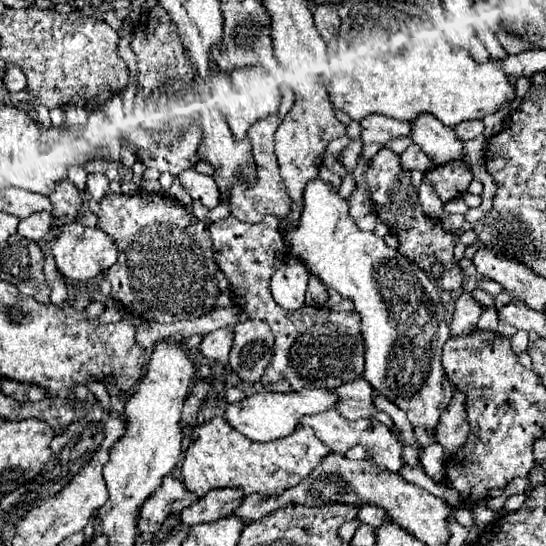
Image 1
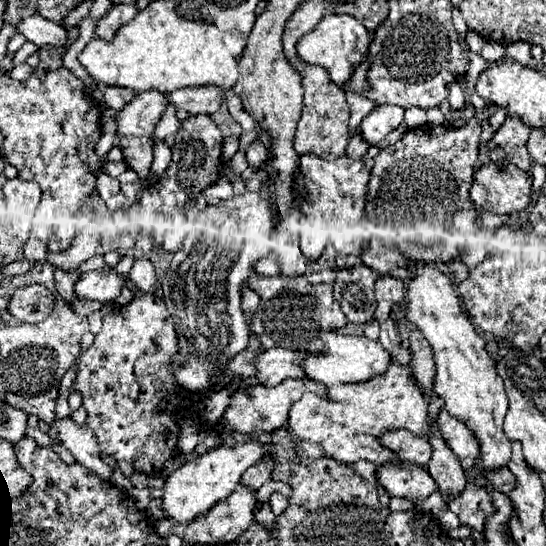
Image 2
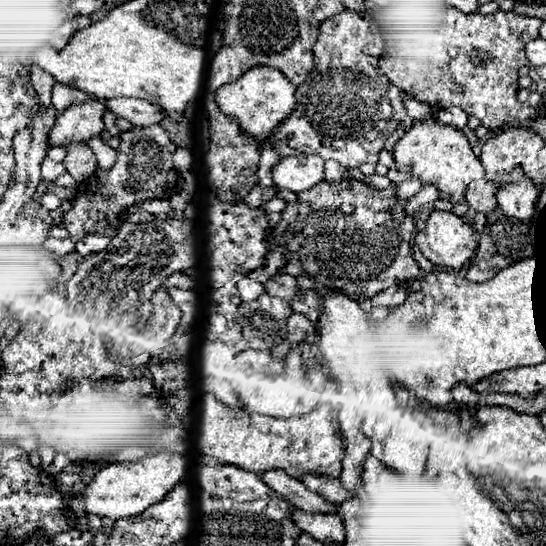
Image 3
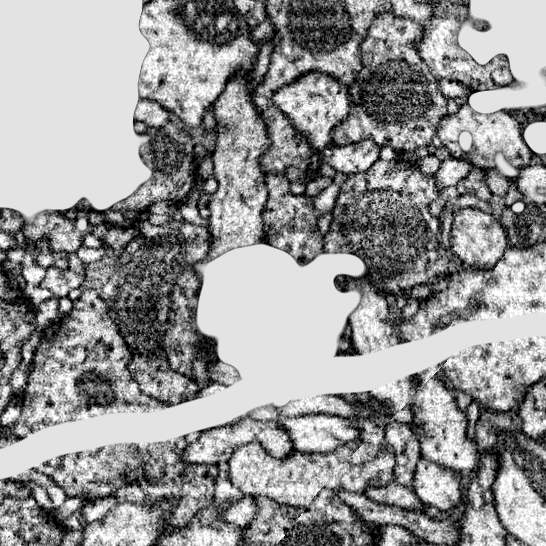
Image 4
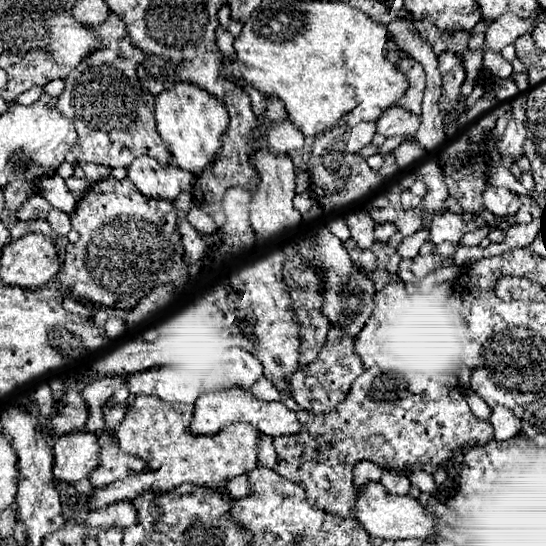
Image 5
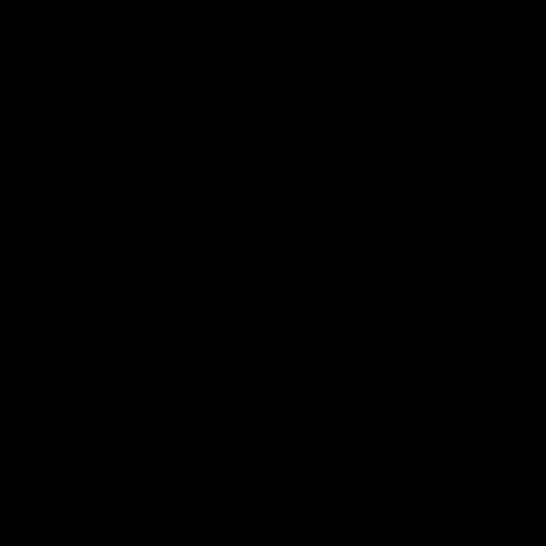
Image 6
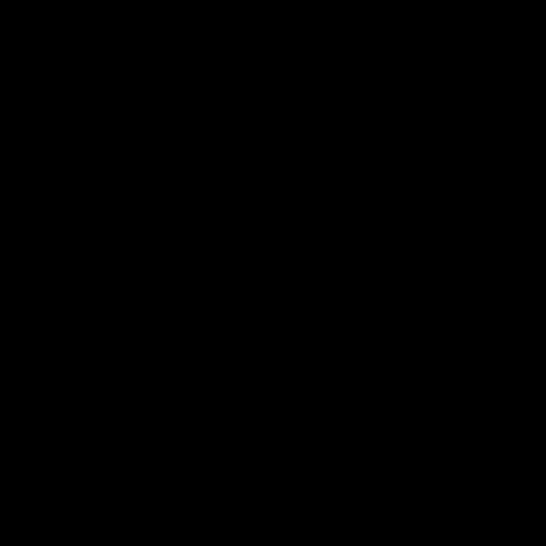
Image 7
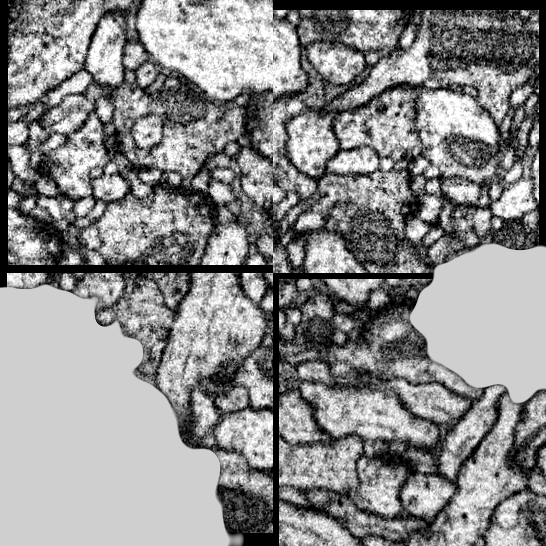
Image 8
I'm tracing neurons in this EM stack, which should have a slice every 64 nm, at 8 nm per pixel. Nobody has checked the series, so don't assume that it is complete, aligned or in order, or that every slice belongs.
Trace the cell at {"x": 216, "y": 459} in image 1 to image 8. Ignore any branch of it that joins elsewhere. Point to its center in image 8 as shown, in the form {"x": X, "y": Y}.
{"x": 268, "y": 443}

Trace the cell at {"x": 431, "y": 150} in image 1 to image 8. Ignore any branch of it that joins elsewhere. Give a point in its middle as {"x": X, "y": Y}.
{"x": 71, "y": 115}

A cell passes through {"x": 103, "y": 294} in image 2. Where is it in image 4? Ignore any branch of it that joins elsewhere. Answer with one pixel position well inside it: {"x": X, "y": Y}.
{"x": 60, "y": 281}

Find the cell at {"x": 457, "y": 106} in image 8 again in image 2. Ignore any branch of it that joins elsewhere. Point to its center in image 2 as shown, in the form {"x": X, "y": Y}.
{"x": 522, "y": 92}

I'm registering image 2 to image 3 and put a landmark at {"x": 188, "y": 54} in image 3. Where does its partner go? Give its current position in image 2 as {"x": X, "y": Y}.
{"x": 224, "y": 17}

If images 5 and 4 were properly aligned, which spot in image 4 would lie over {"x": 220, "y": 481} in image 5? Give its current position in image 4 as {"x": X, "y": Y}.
{"x": 276, "y": 508}

